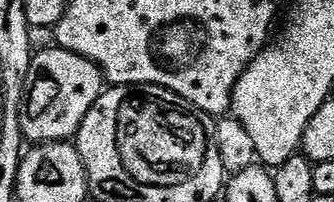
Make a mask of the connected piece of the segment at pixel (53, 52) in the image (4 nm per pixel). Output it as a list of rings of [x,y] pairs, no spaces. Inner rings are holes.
[[[50,45],[46,51],[38,50],[27,69],[25,96],[21,99],[20,120],[22,136],[33,145],[72,140],[76,136],[77,130],[81,127],[83,117],[93,108],[102,90],[103,76],[101,71],[91,61],[87,61],[70,51],[65,51],[56,45]]]

